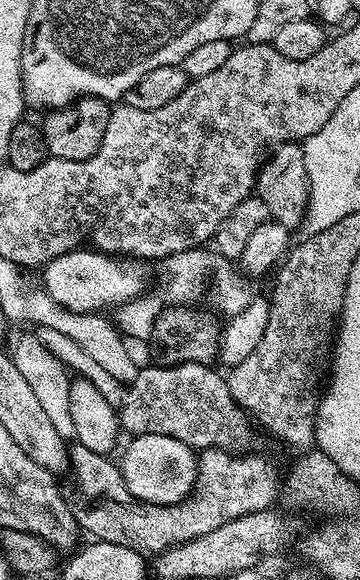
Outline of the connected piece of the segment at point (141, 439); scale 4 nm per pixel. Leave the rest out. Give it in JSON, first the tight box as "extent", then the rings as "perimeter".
{"extent":[119,434,198,506],"perimeter":[[[139,434],[128,439],[129,443],[120,451],[119,465],[121,475],[127,484],[127,492],[147,504],[159,504],[160,506],[170,506],[176,502],[181,502],[189,497],[197,484],[197,460],[198,455],[187,444],[175,440],[166,434]]]}

